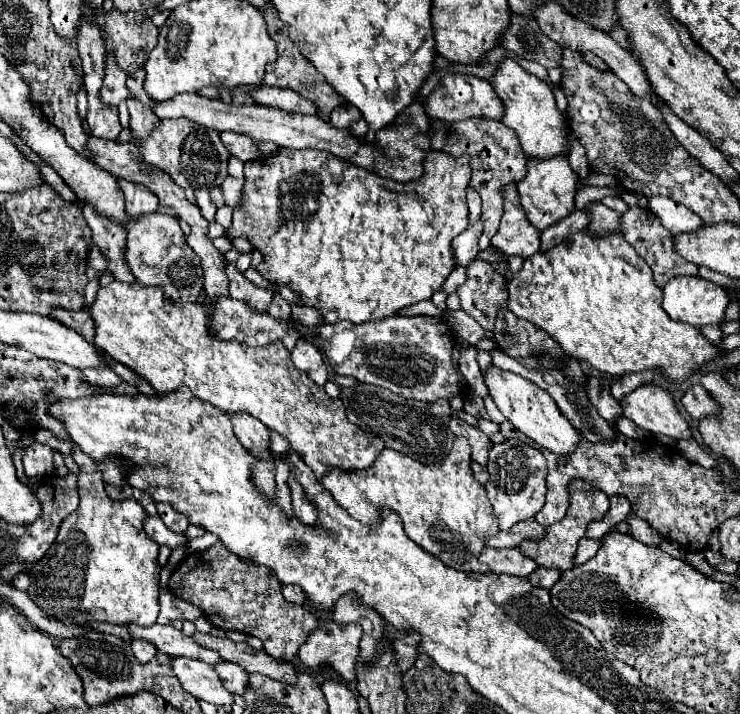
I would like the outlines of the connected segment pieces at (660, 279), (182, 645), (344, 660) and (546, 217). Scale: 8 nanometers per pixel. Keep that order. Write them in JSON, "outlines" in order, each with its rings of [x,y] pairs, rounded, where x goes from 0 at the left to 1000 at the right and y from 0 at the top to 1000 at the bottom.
{"outlines":[[[[851,289],[843,300],[841,300],[841,325],[846,328],[843,333],[851,339],[851,345],[873,364],[873,370],[881,375],[884,381],[884,395],[889,403],[895,403],[905,389],[911,387],[941,387],[943,384],[943,373],[924,364],[919,356],[914,356],[914,350],[908,347],[908,328],[892,314],[892,308],[876,294],[876,291],[865,291],[865,289]]],[[[173,874],[170,877],[178,894],[192,894],[208,902],[216,913],[230,916],[230,919],[251,919],[251,922],[265,922],[278,930],[297,927],[300,922],[281,908],[268,905],[257,891],[251,891],[246,882],[238,882],[235,877],[219,877],[219,874],[205,874],[205,877],[186,877],[186,874]]],[[[443,868],[422,882],[416,896],[405,905],[403,922],[424,941],[430,941],[435,930],[446,930],[465,952],[478,955],[488,894],[489,877],[484,871],[457,874]]],[[[749,218],[743,224],[716,221],[711,235],[714,235],[714,244],[708,246],[705,255],[700,255],[703,283],[705,283],[705,291],[714,300],[714,308],[727,322],[735,322],[746,311],[754,311],[757,305],[765,305],[773,297],[778,258],[781,258],[781,244],[770,235],[765,218]]]]}

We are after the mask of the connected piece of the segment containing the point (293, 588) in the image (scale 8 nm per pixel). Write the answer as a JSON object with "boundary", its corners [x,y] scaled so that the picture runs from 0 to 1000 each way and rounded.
{"boundary":[[[381,819],[381,835],[389,840],[389,843],[397,843],[397,846],[411,846],[411,831],[405,821],[400,819]]]}

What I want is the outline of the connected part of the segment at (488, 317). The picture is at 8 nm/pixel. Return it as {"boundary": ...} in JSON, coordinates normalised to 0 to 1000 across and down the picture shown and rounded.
{"boundary":[[[643,361],[632,373],[632,389],[619,403],[622,429],[657,462],[668,459],[673,434],[686,434],[686,403],[662,367]]]}

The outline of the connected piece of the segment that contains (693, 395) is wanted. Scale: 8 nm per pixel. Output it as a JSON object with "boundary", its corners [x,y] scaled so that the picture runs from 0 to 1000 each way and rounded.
{"boundary":[[[932,541],[922,555],[922,566],[935,585],[968,580],[968,574],[970,574],[968,563],[959,557],[959,552],[949,541]]]}

